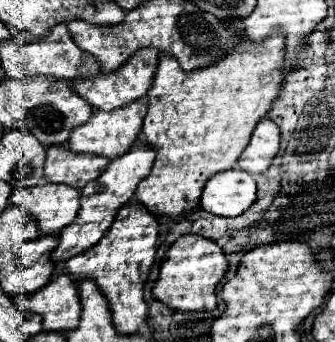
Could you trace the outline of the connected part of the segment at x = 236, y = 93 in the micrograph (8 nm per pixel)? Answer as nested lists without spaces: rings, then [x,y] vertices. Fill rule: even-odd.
[[[277,33],[267,37],[265,43],[261,45],[245,41],[231,55],[223,57],[219,63],[193,73],[181,71],[173,55],[161,53],[153,87],[147,93],[149,101],[147,101],[147,115],[143,121],[143,137],[147,139],[147,145],[157,151],[157,157],[161,157],[161,161],[153,167],[151,175],[139,183],[135,191],[135,201],[147,207],[149,213],[157,217],[181,217],[187,215],[189,211],[195,211],[199,207],[199,195],[207,179],[219,171],[235,167],[235,163],[239,161],[241,153],[249,143],[255,125],[271,109],[271,103],[279,95],[283,81],[281,61],[283,61],[283,37]]]

